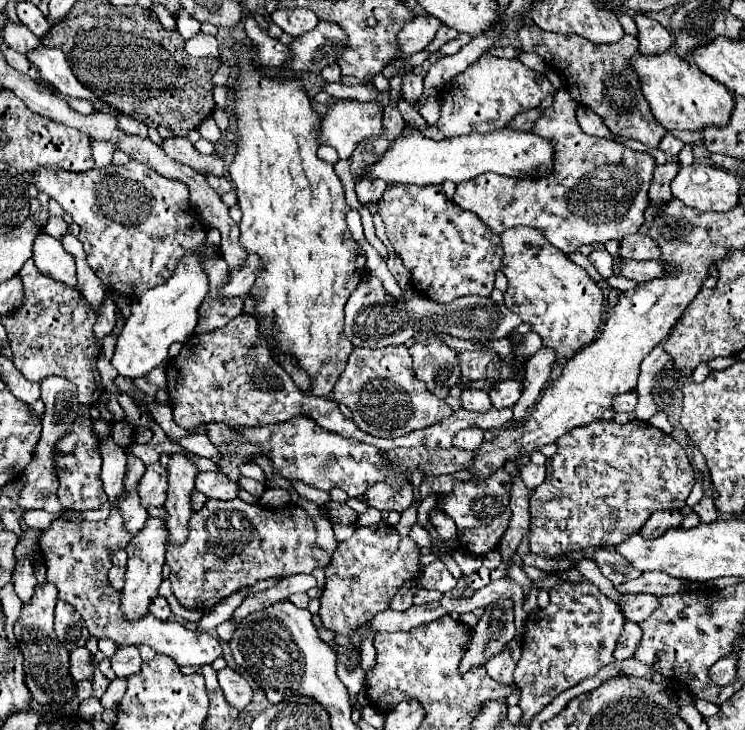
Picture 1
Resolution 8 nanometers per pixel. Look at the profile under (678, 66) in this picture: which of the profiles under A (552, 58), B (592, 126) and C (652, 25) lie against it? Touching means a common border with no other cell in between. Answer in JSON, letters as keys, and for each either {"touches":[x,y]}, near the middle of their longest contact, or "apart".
{"A":{"touches":[642,93]},"B":"apart","C":{"touches":[654,53]}}

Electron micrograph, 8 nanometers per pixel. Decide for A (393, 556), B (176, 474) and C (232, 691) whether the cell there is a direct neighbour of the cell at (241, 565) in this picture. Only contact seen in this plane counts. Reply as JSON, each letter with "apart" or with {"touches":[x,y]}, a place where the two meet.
{"A":{"touches":[329,561]},"B":{"touches":[188,533]},"C":"apart"}

